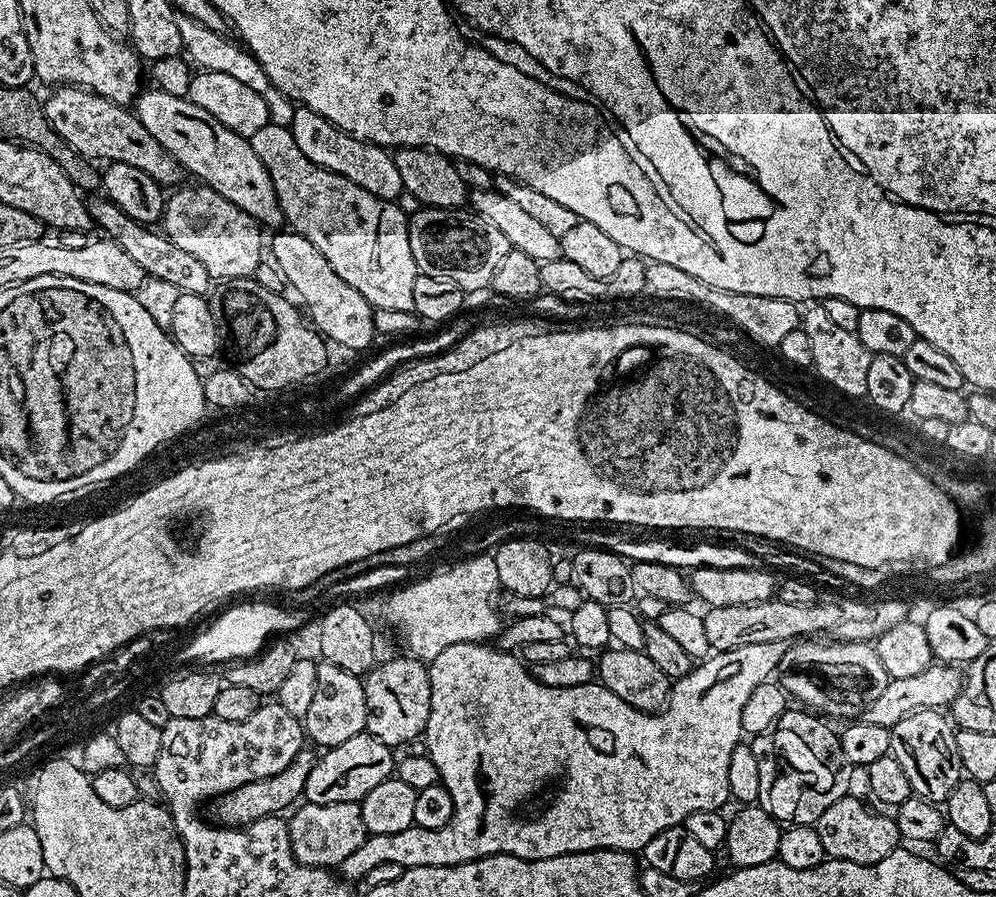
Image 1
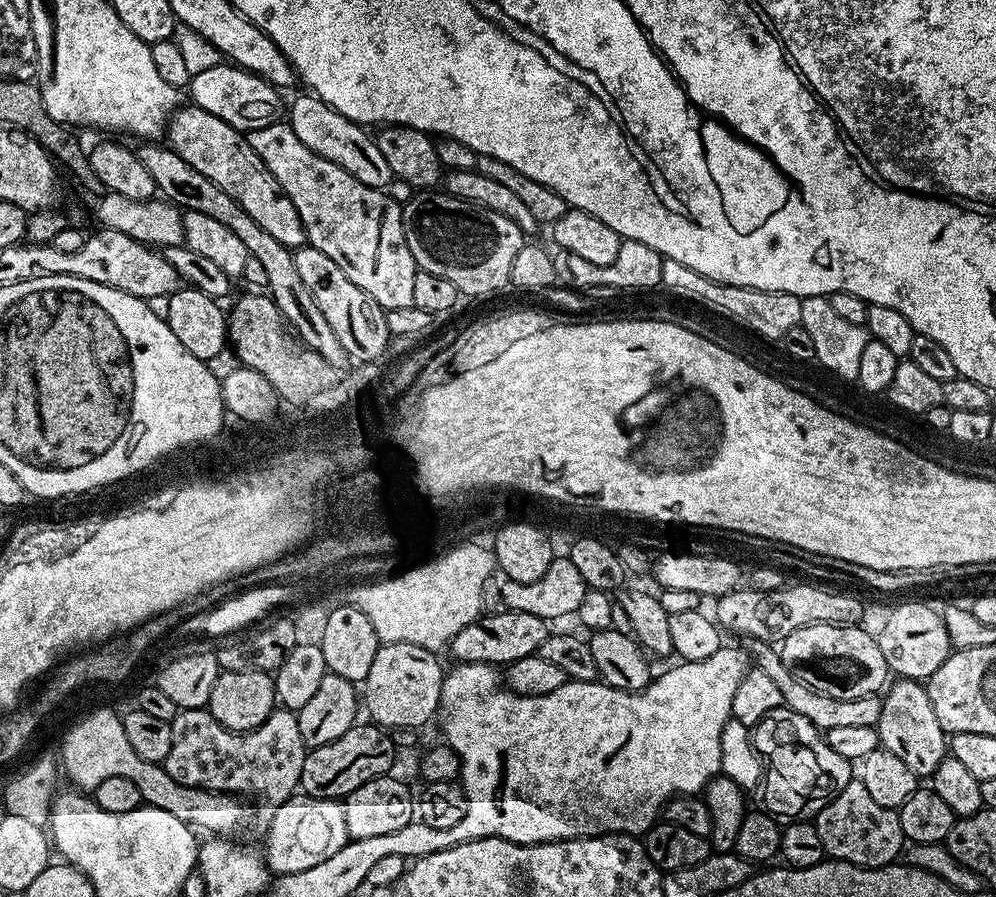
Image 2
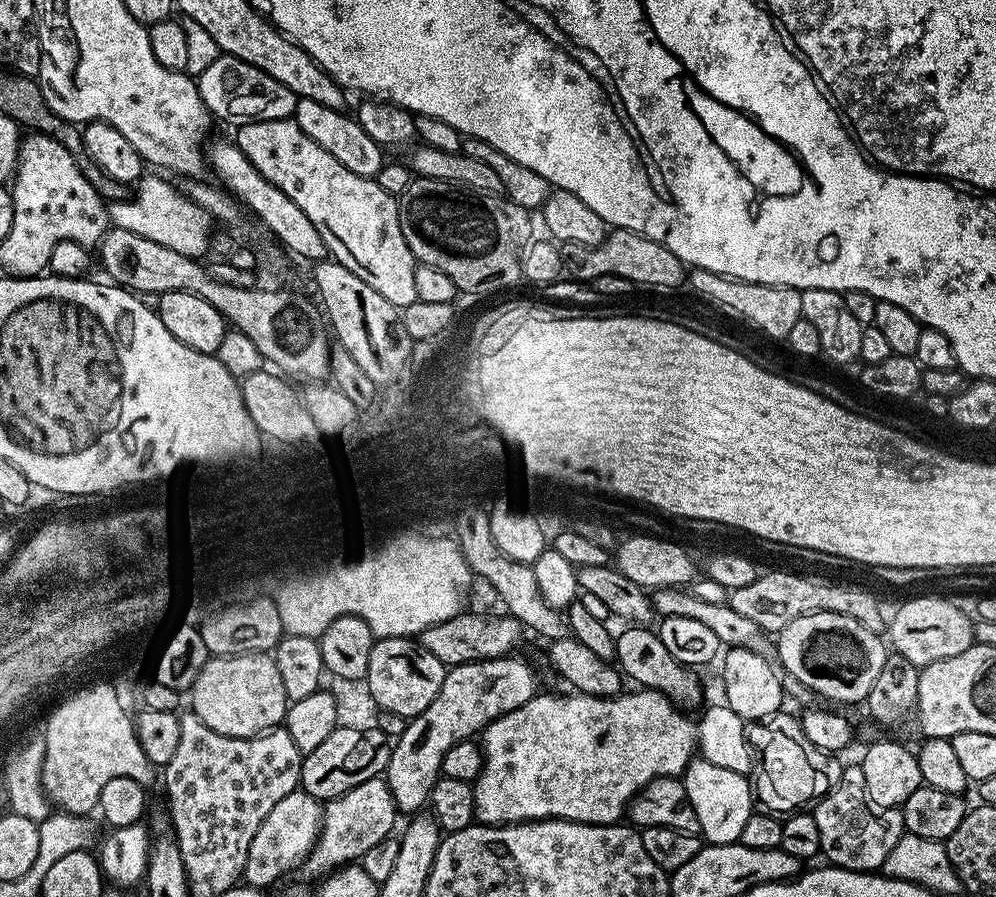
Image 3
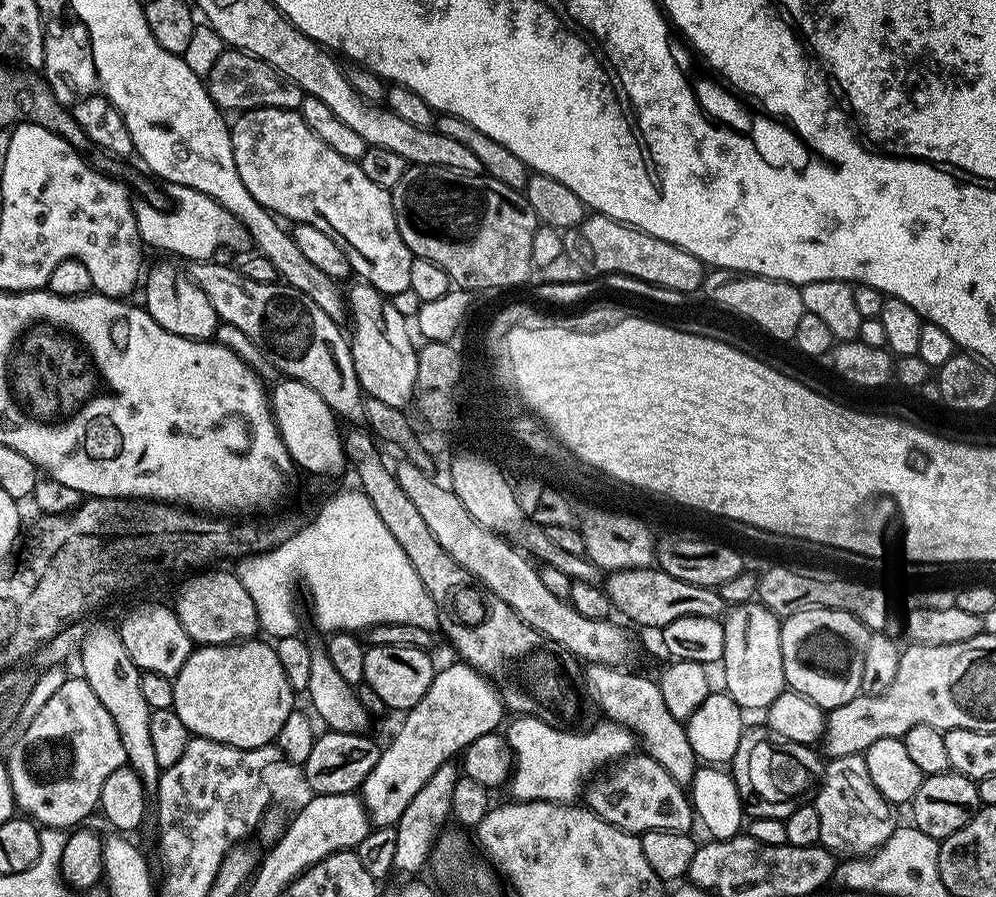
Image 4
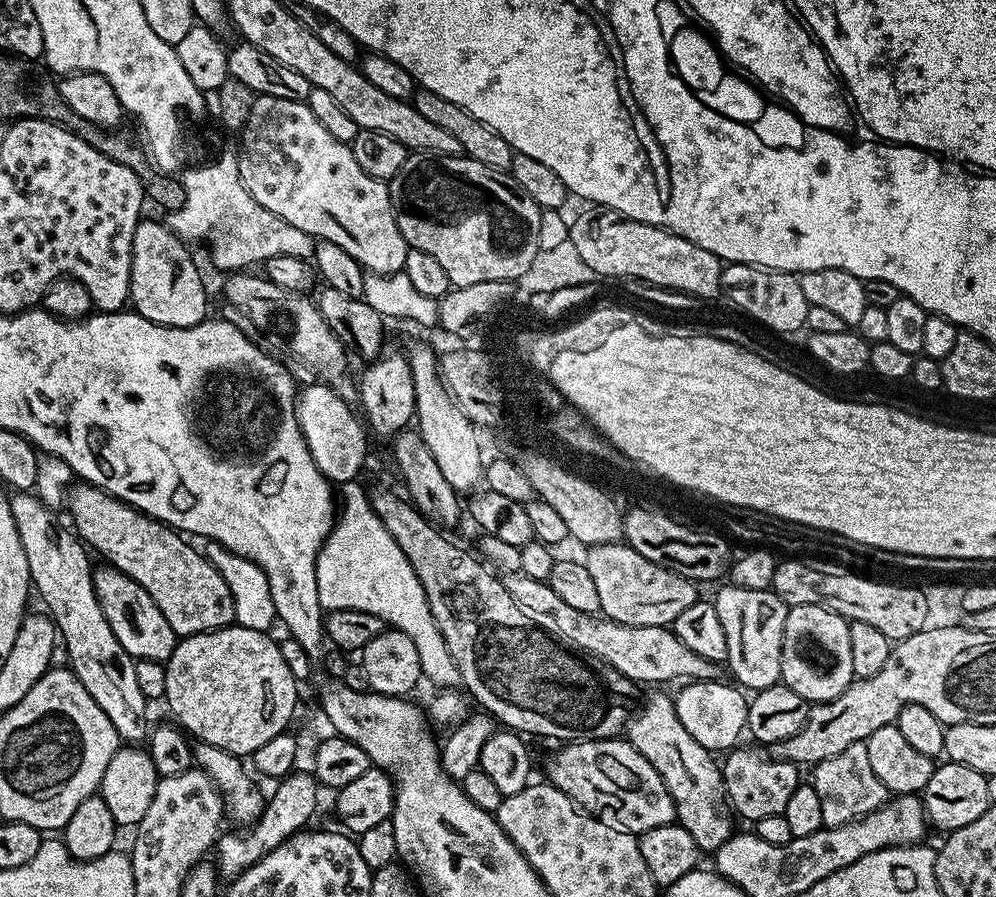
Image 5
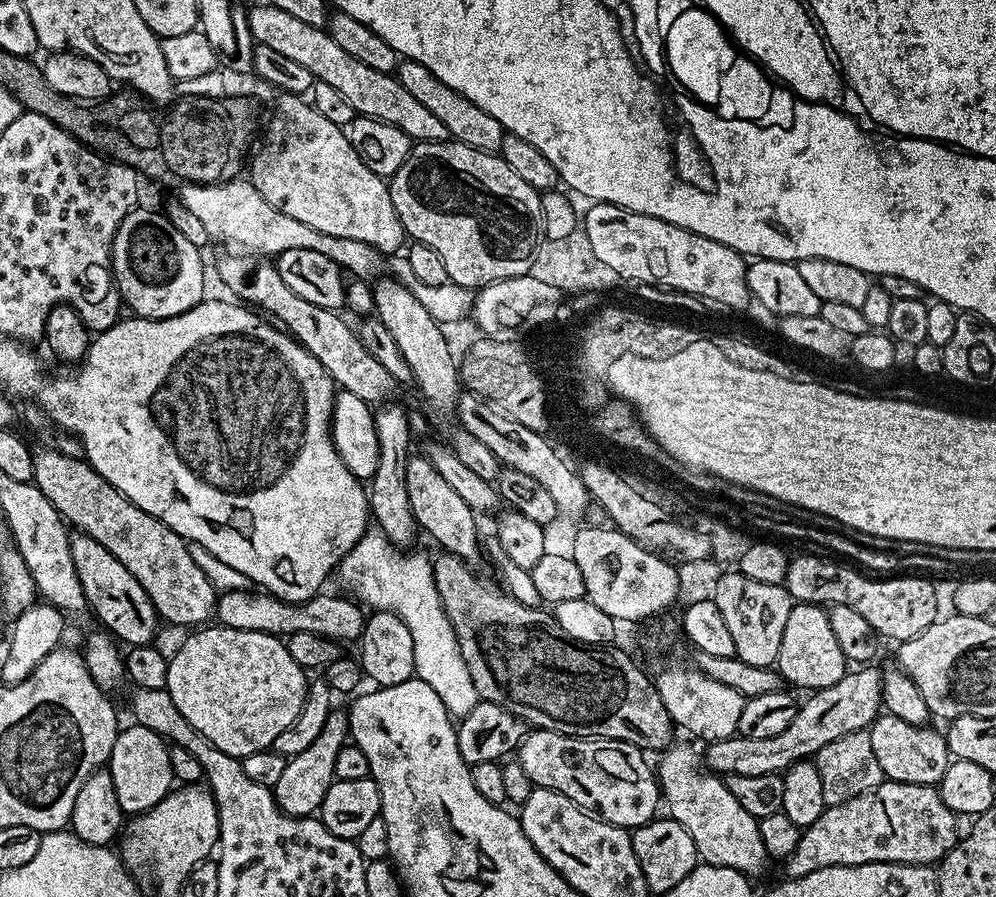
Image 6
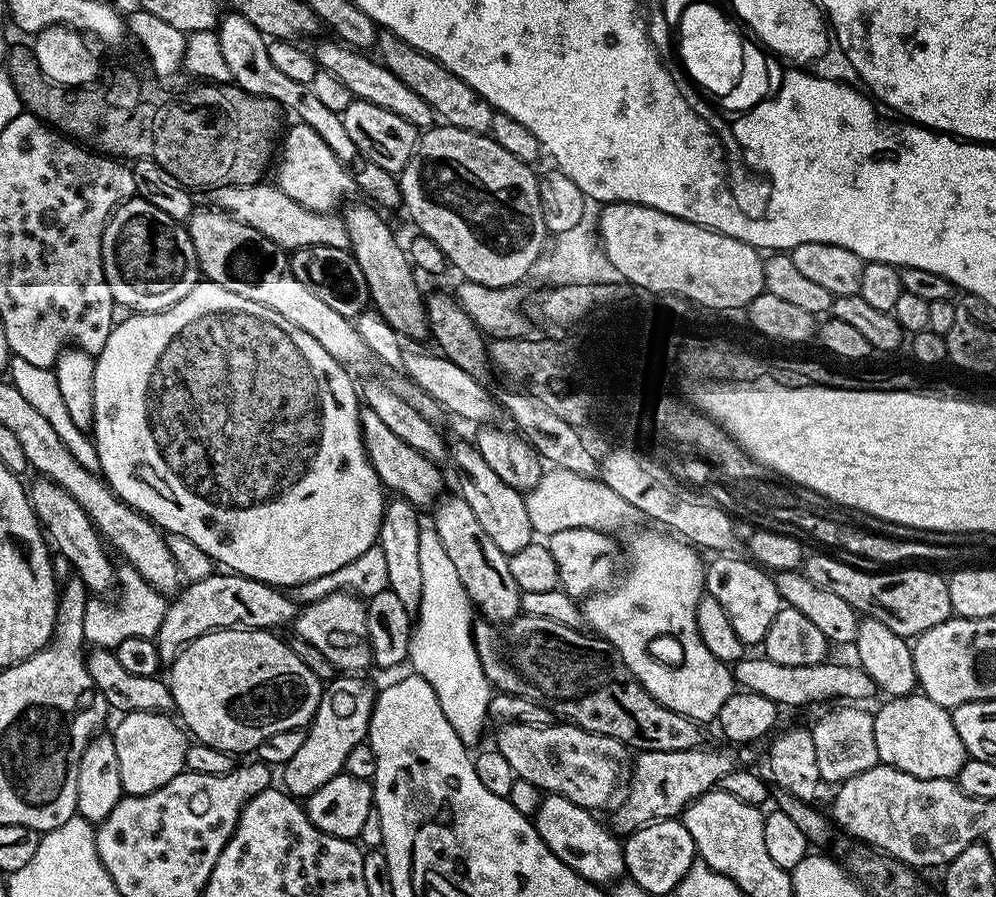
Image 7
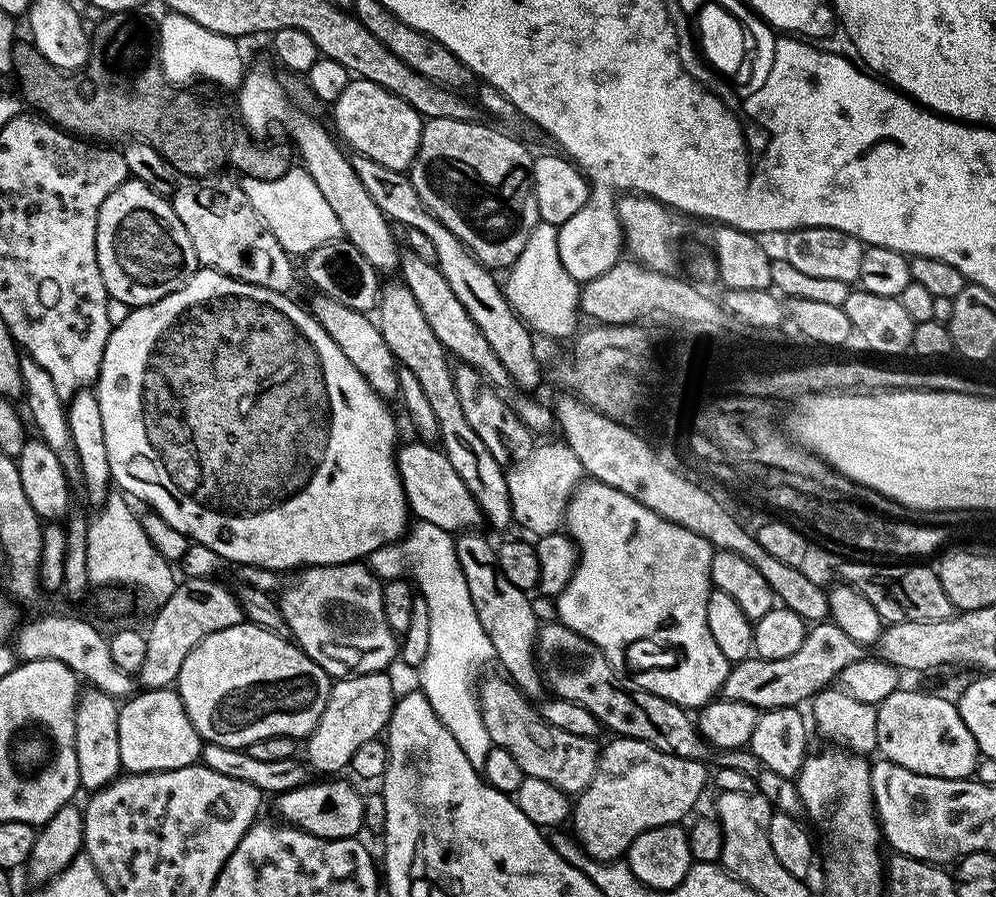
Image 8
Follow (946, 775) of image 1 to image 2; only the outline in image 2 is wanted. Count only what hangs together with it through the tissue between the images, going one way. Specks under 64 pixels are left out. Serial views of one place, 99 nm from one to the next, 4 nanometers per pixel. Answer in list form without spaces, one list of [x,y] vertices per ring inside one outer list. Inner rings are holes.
[[[900,678],[895,682],[897,684],[892,689],[889,687],[883,693],[882,714],[874,725],[880,739],[879,747],[890,750],[890,754],[895,754],[897,758],[902,758],[902,762],[910,766],[917,778],[931,778],[945,756],[949,755],[949,737],[938,722],[938,714],[934,714],[927,687],[918,680]]]

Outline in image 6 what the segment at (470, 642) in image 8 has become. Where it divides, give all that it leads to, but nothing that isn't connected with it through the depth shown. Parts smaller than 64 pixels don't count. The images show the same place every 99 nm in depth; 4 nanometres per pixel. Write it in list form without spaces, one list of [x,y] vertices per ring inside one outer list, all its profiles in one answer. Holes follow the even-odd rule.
[[[369,530],[364,537],[344,555],[338,565],[338,576],[344,584],[348,584],[347,591],[357,601],[363,602],[369,609],[396,612],[406,622],[410,630],[410,638],[414,638],[414,666],[415,675],[442,698],[442,706],[446,706],[448,715],[453,718],[462,718],[474,710],[474,706],[480,703],[480,695],[474,690],[474,678],[470,678],[470,670],[466,670],[466,662],[460,653],[460,647],[456,641],[456,635],[450,624],[450,618],[446,616],[446,610],[438,598],[438,590],[434,582],[434,574],[429,557],[410,556],[405,554],[396,545],[385,538],[379,530]]]

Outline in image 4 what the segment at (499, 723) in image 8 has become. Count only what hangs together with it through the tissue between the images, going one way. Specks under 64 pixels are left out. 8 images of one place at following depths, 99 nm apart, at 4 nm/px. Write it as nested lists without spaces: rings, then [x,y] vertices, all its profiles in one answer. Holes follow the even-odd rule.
[[[633,754],[619,761],[604,775],[587,787],[586,804],[606,822],[637,834],[650,830],[693,831],[694,811],[689,793],[653,756]],[[608,774],[609,776],[604,776]]]

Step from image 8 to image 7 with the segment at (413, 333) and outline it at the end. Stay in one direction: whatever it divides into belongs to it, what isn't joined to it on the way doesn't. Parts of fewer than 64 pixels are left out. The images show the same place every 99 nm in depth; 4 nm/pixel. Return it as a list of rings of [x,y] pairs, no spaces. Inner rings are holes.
[[[453,443],[450,460],[451,463],[456,463],[457,470],[464,475],[458,488],[459,496],[466,502],[466,506],[470,506],[470,510],[474,510],[482,530],[486,530],[487,536],[498,545],[498,550],[502,550],[509,557],[522,550],[522,546],[533,543],[534,533],[527,514],[525,493],[514,490],[514,486],[506,486],[506,482],[502,482],[502,478],[498,478],[498,474],[490,470],[486,458],[482,458],[473,443]]]

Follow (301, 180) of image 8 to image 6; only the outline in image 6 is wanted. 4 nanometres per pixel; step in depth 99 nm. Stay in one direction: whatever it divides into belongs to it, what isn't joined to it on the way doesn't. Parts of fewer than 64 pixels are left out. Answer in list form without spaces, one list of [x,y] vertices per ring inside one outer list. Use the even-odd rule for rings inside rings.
[[[237,178],[223,184],[190,184],[185,183],[178,196],[179,203],[195,214],[206,226],[209,237],[213,241],[223,236],[248,236],[248,244],[256,254],[279,254],[286,250],[318,250],[318,254],[326,254],[326,258],[334,258],[334,262],[345,273],[353,277],[375,281],[381,275],[381,253],[366,242],[354,242],[354,238],[336,238],[330,234],[322,234],[306,222],[298,222],[298,218],[290,218],[290,214],[282,214],[282,210],[274,210],[262,194],[247,179]]]

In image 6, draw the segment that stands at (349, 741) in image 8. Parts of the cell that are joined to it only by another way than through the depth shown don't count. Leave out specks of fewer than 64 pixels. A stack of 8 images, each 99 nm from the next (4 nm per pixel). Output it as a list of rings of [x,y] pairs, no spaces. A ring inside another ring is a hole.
[[[333,710],[326,718],[326,726],[322,726],[322,734],[318,734],[318,739],[308,749],[302,750],[302,754],[287,757],[286,770],[282,770],[274,789],[278,806],[287,816],[319,813],[326,790],[330,790],[332,781],[336,779],[334,762],[338,760],[338,750],[342,750],[349,740],[347,715],[343,711]]]

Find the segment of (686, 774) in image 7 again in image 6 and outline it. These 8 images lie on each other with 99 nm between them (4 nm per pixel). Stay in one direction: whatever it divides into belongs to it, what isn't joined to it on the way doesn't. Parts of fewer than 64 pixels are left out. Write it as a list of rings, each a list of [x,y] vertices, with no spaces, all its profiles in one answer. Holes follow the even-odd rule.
[[[860,666],[845,671],[844,677],[834,686],[815,689],[809,696],[812,697],[805,704],[803,701],[797,707],[790,726],[774,734],[774,738],[750,738],[737,734],[711,741],[707,745],[707,767],[725,777],[734,774],[780,774],[799,760],[815,757],[826,742],[834,742],[834,738],[842,738],[842,734],[865,731],[876,719],[882,708],[882,676],[872,666]]]

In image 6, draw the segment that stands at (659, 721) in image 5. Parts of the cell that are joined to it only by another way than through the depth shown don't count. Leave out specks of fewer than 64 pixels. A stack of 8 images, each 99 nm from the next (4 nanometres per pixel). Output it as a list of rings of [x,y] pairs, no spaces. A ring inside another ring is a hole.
[[[673,743],[663,749],[661,756],[664,757],[660,768],[658,764],[658,783],[666,808],[668,804],[667,815],[694,838],[697,857],[705,864],[732,867],[749,878],[756,878],[764,868],[764,860],[769,859],[762,846],[760,821],[738,806],[738,798],[730,794],[727,783],[706,767],[701,753],[699,756],[690,745]]]

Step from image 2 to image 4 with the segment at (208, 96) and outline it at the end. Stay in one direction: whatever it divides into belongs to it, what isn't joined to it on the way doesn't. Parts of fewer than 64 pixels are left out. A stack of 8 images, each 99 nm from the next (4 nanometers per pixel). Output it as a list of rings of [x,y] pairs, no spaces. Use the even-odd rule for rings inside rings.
[[[224,50],[206,77],[210,98],[221,110],[232,114],[249,108],[299,109],[304,92],[290,78],[286,78],[274,66],[262,62],[245,52]],[[229,108],[229,109],[228,109]]]

